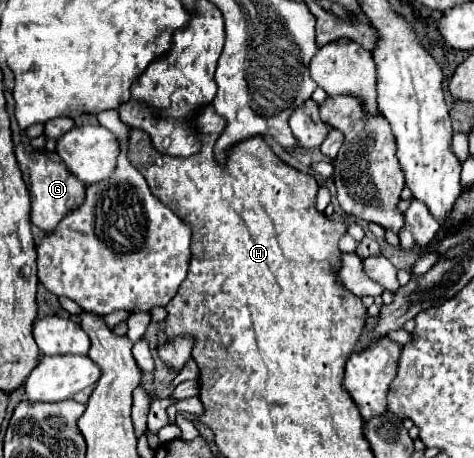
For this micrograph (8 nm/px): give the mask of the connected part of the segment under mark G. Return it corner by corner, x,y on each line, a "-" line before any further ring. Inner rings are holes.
20,142
16,146
16,158
18,158
20,170
22,170
26,188
30,192
30,200
32,200
30,222
44,232
52,232
56,224
62,220
62,216
66,216
68,212
72,212
74,208
82,204
86,186
78,182
78,178
66,168
66,164
62,164
60,156
56,154
50,154
46,150
34,150
30,144

